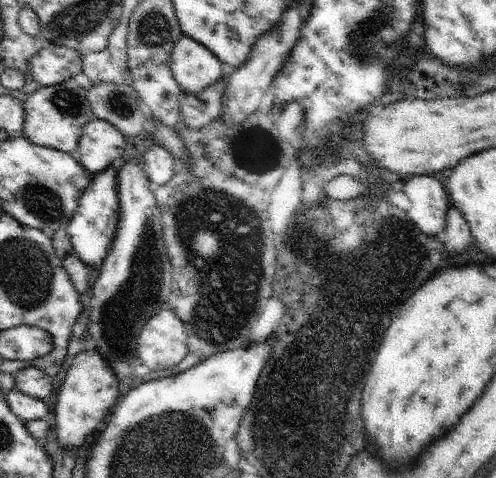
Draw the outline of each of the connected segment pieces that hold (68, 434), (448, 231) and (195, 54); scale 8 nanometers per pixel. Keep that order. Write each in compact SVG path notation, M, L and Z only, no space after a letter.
M91 345L72 362L64 384L58 393L53 417L56 419L56 441L66 449L76 452L84 442L101 430L101 426L116 406L120 383L109 368L108 362Z
M450 206L446 214L446 228L443 231L446 254L454 256L454 254L466 252L466 248L472 244L470 232L468 222L464 220L462 212L456 206Z
M185 35L170 56L169 68L184 94L198 95L222 79L218 58L202 44Z

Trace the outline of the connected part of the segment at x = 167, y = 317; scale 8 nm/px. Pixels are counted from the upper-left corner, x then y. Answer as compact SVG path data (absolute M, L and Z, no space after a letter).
M161 309L141 329L137 356L150 371L168 372L184 360L188 352L183 323L170 309Z

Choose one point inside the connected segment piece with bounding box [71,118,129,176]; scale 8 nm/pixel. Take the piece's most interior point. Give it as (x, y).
(100, 144)

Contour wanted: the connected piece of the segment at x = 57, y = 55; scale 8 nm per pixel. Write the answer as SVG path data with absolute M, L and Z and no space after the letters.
M45 43L44 47L28 60L29 72L31 79L37 85L42 87L50 87L71 80L82 71L83 58L82 56L71 49L66 49L64 46Z

